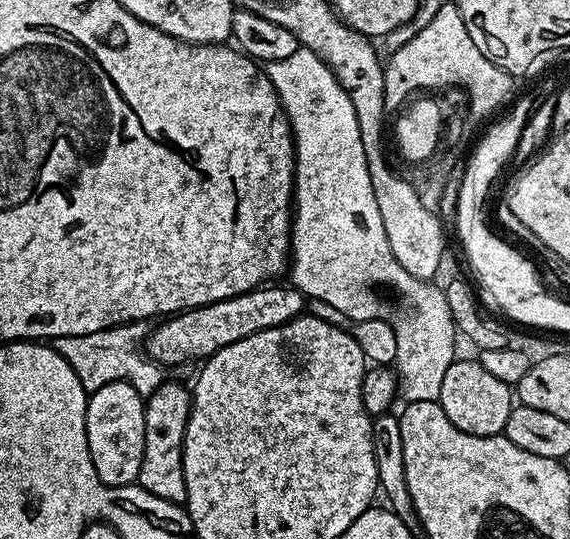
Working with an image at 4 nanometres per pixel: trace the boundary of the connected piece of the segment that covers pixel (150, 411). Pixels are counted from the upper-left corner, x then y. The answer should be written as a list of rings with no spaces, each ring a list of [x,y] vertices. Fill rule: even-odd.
[[[163,381],[156,392],[145,399],[144,460],[140,464],[137,485],[143,486],[152,496],[160,496],[179,504],[186,501],[186,485],[182,471],[182,441],[186,421],[190,415],[191,391],[178,382]]]

